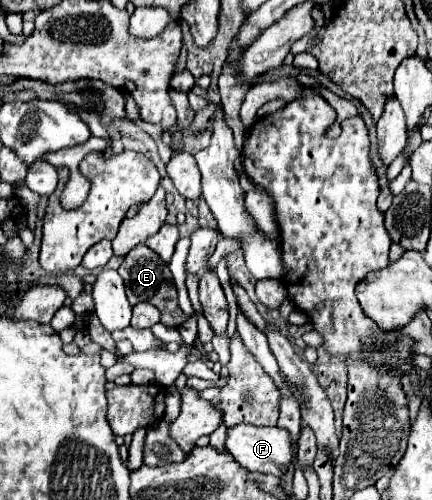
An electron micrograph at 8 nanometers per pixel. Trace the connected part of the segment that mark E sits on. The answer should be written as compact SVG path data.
M139 244L135 246L125 258L123 258L123 264L119 266L119 274L121 278L125 280L125 288L127 288L127 298L147 298L153 306L159 308L161 312L161 322L167 324L169 328L177 328L183 320L187 320L187 316L183 318L183 312L177 304L177 288L173 284L173 278L171 278L171 270L169 266L159 260L151 248L147 248L145 244Z

